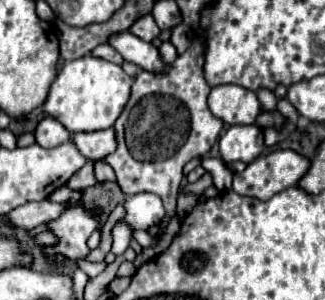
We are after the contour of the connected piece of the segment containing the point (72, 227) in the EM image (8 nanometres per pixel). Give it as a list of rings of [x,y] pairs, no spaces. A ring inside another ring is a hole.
[[[73,207],[57,221],[51,221],[49,227],[59,237],[59,243],[47,247],[47,257],[51,259],[53,255],[63,255],[67,259],[75,259],[89,255],[87,237],[99,227],[99,221],[85,207]]]

